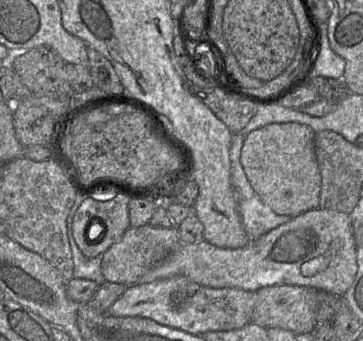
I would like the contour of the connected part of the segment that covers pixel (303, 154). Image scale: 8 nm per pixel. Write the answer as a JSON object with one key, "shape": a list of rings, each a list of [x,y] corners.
{"shape":[[[296,122],[273,123],[250,132],[240,162],[252,189],[278,215],[296,217],[319,208],[321,176],[315,155],[316,132]]]}

